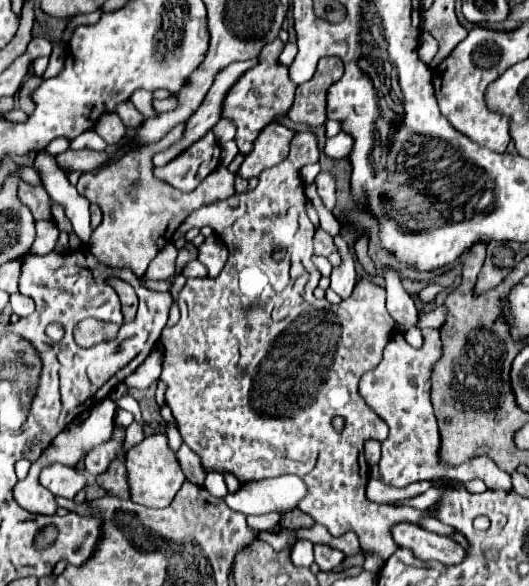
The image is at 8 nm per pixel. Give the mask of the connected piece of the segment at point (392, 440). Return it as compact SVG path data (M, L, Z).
M422 329L422 337L424 345L420 349L414 349L402 337L394 335L384 349L380 365L364 373L360 379L362 399L390 427L390 435L382 443L382 481L392 487L406 487L410 483L432 477L448 477L462 483L482 479L488 489L512 489L510 475L498 469L498 465L486 455L452 467L440 459L440 433L430 403L430 371L434 361L438 361L438 357L442 355L442 341L438 329Z

